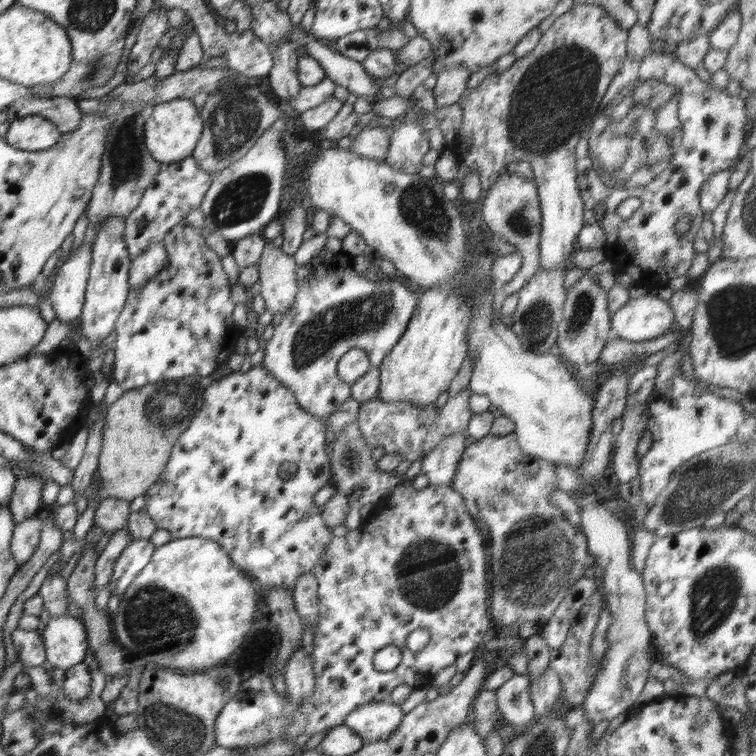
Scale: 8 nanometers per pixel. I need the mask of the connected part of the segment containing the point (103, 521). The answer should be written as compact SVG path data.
M106 496L96 508L93 522L104 532L116 532L126 527L131 513L130 502Z

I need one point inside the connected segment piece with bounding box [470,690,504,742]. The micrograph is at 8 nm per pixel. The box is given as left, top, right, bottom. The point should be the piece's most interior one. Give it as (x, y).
(486, 714)

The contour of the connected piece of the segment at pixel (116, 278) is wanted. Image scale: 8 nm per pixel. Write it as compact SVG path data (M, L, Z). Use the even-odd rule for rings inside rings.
M108 217L98 229L98 236L91 246L91 265L81 310L82 334L91 344L92 352L115 329L120 311L131 291L128 277L131 258L124 242L125 224L120 217Z

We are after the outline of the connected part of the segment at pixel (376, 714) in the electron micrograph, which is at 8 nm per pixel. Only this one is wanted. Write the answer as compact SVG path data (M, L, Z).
M388 699L359 706L348 714L343 725L362 737L367 745L392 736L400 727L402 719L404 712L400 705Z

